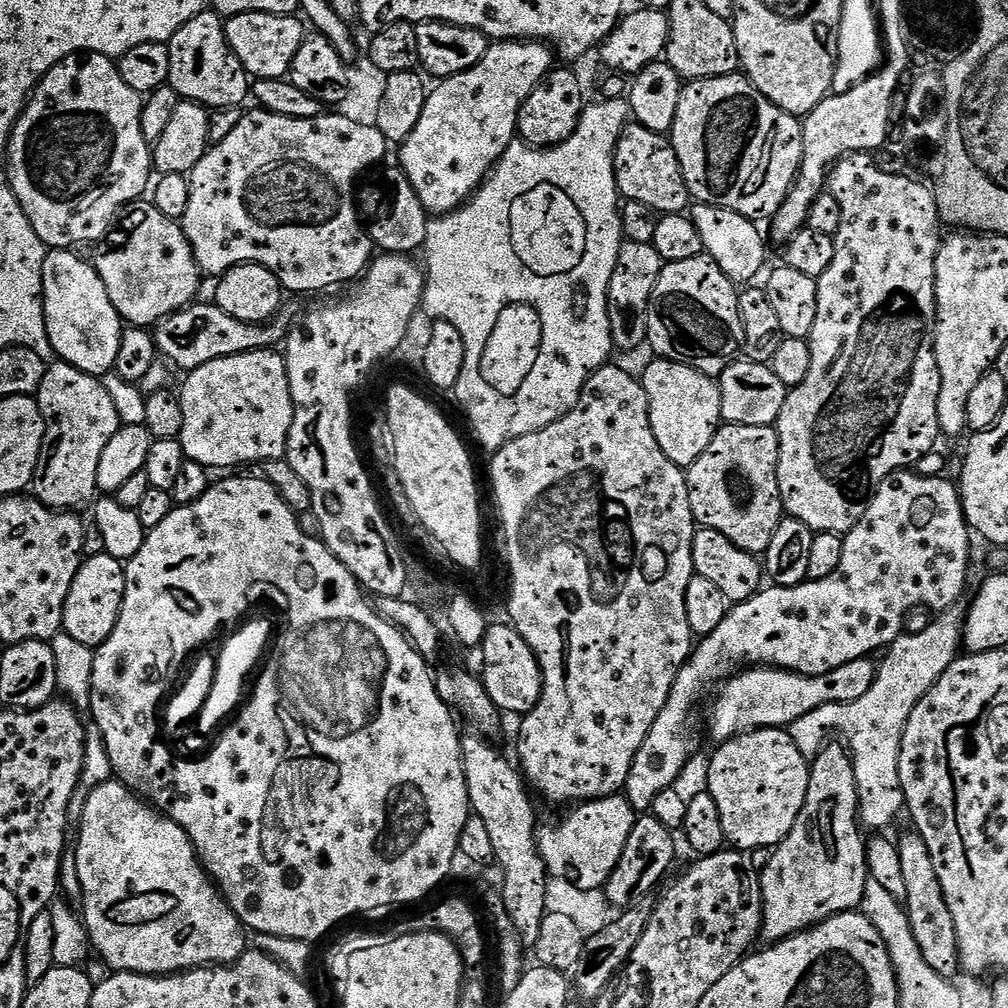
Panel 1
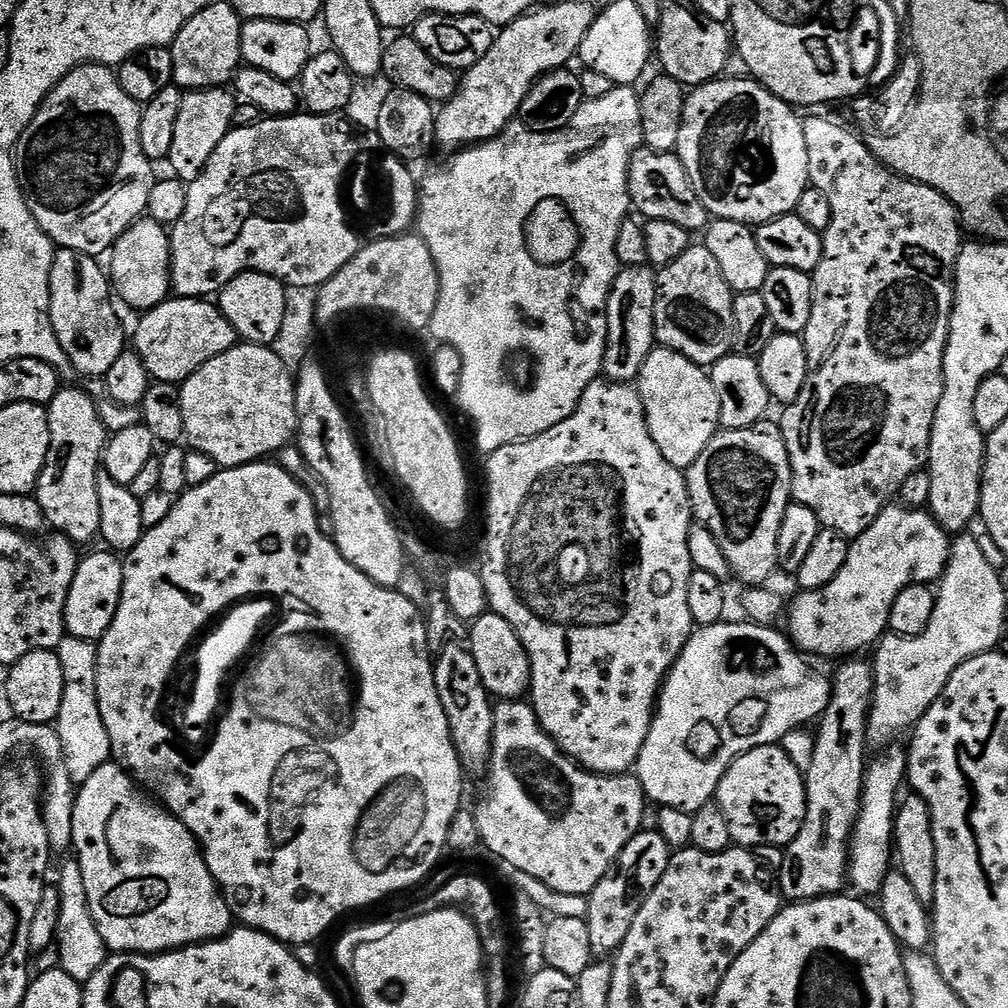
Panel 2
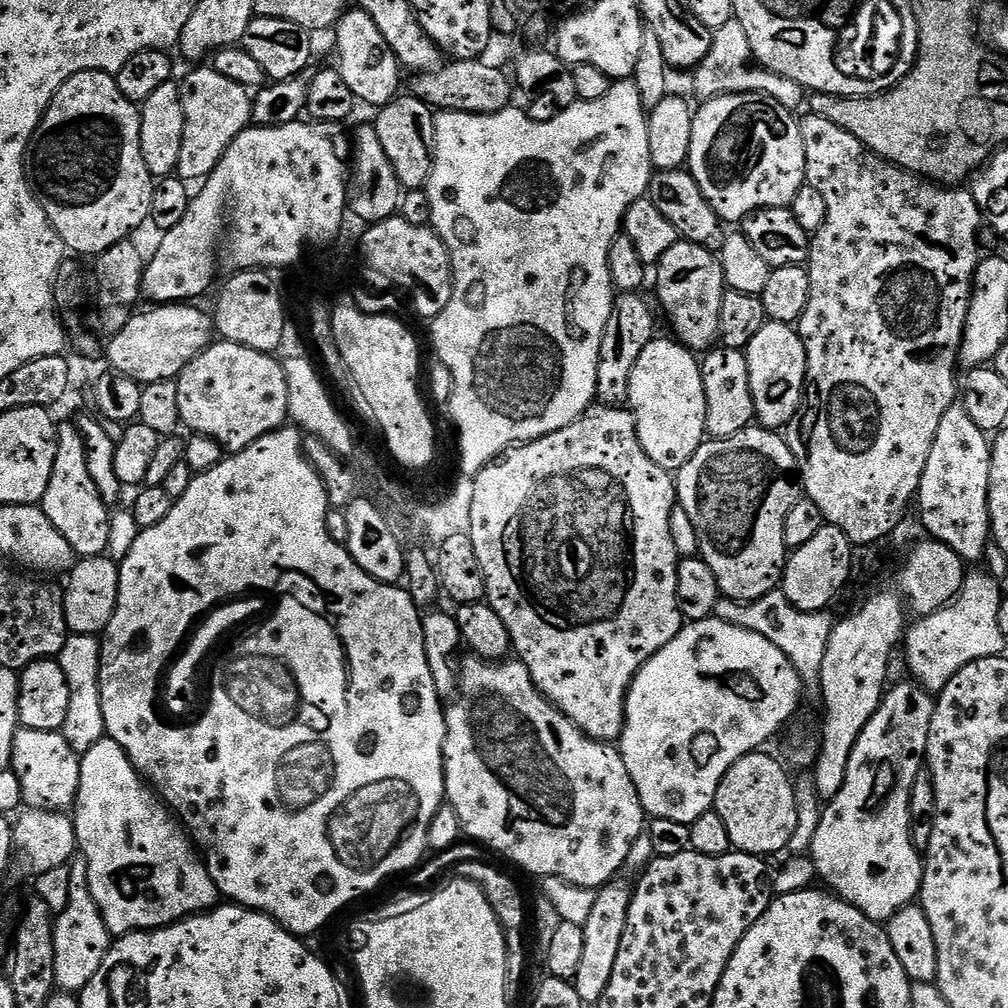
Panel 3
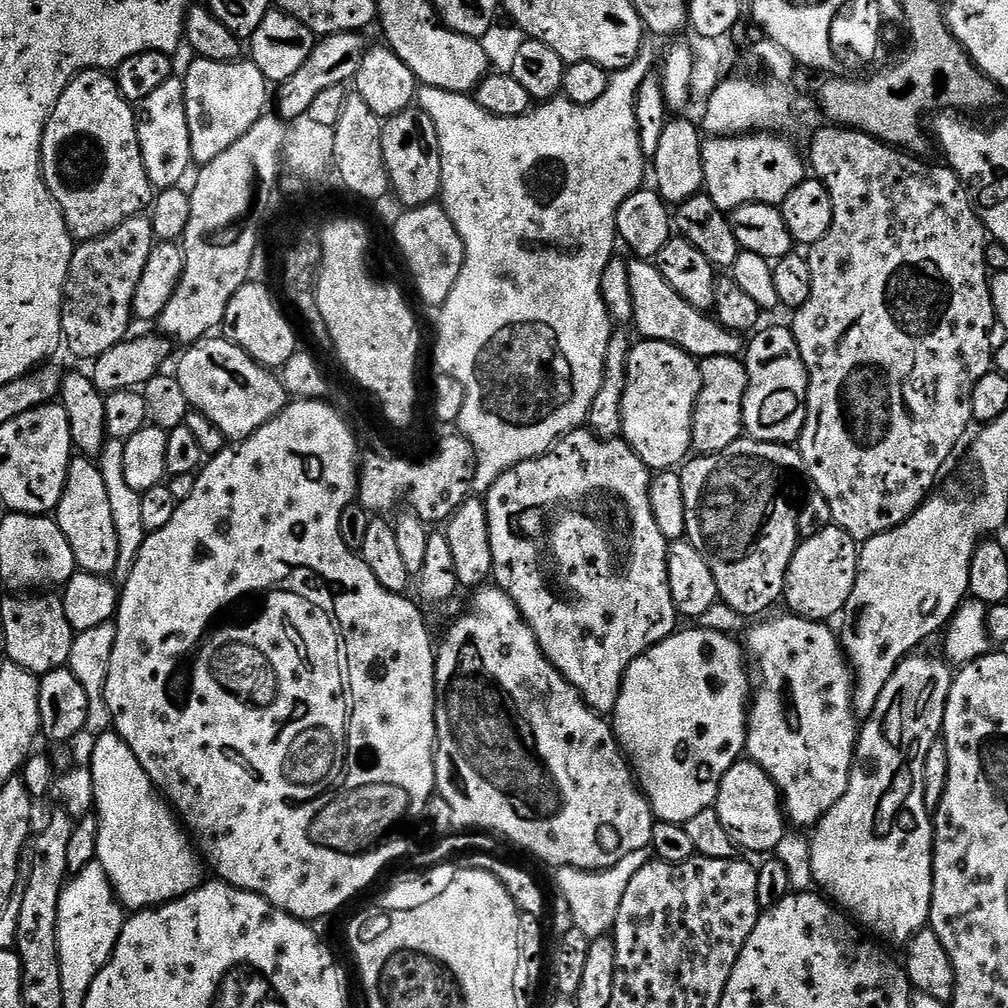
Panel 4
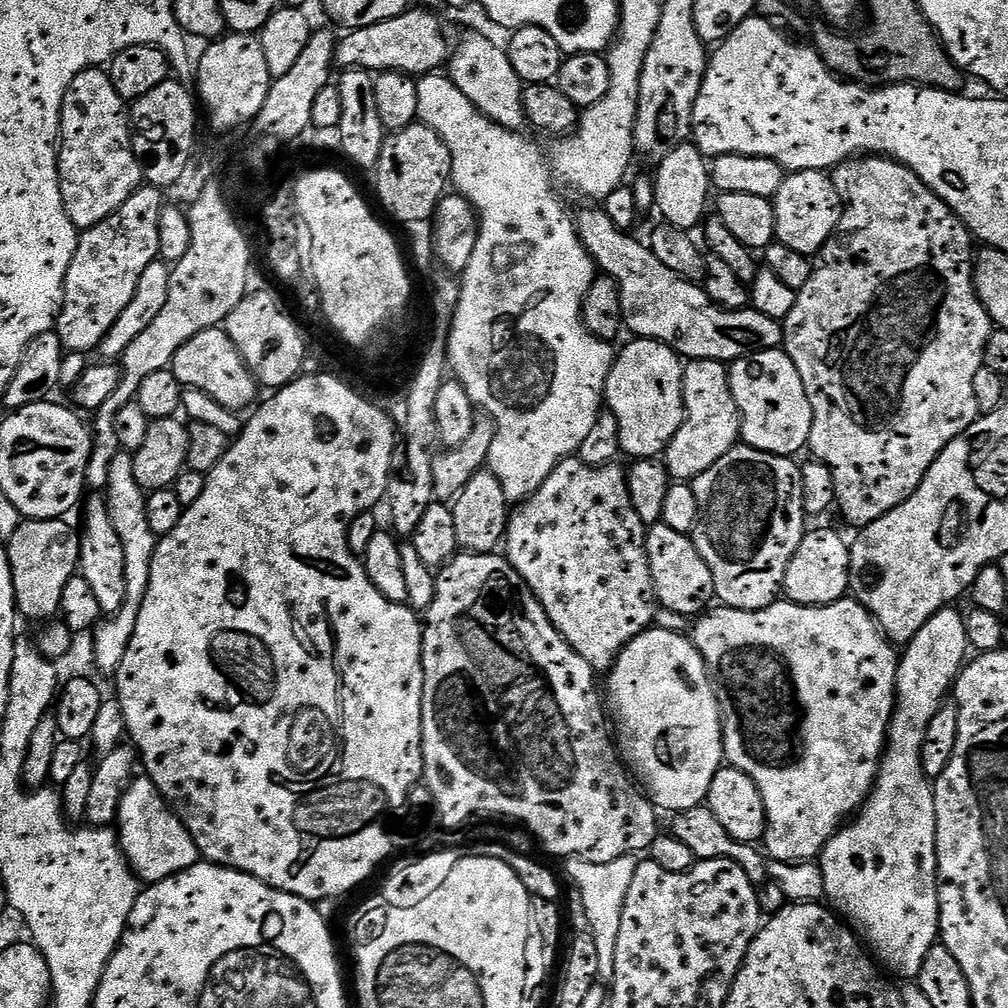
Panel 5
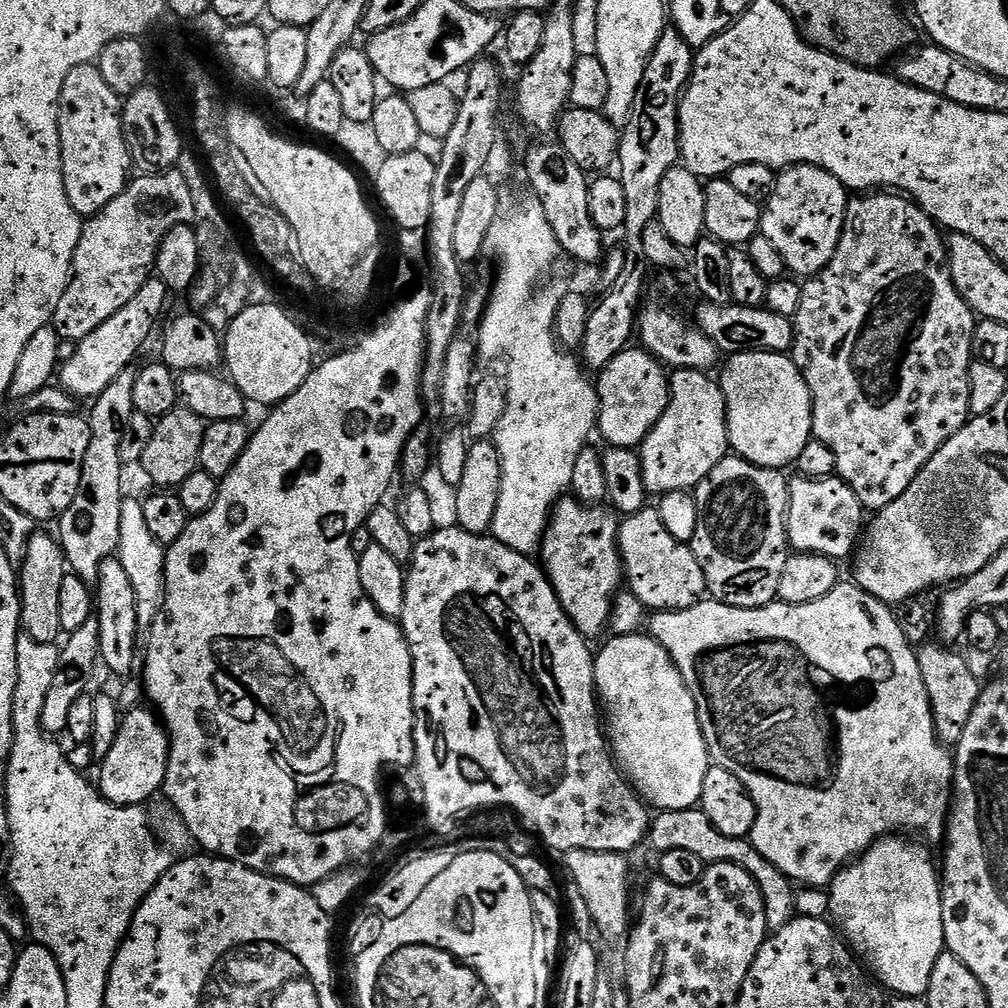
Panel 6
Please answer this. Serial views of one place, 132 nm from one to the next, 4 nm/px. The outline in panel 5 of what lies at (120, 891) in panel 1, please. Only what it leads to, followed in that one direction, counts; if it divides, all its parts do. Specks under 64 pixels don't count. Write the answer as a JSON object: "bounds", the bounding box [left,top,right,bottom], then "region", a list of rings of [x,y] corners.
{"bounds":[118,774,202,885],"region":[[[144,774],[137,775],[124,792],[118,817],[118,839],[128,865],[145,885],[170,878],[202,860],[184,823],[160,797],[154,782]]]}

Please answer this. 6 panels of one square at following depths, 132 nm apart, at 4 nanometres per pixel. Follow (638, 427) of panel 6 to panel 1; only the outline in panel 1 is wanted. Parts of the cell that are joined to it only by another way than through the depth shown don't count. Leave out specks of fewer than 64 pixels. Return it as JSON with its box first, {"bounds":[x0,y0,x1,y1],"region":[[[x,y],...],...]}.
{"bounds":[642,359,722,470],"region":[[[653,359],[653,364],[642,375],[642,383],[648,395],[650,426],[662,454],[685,470],[710,446],[714,434],[722,426],[722,398],[720,385],[715,379],[685,364],[673,360]]]}

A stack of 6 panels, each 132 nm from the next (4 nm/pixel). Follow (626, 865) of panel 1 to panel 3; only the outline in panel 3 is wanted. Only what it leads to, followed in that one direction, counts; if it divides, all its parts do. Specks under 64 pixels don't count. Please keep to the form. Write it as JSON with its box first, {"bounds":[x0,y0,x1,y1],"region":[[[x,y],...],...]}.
{"bounds":[572,885,632,1006],"region":[[[607,885],[597,893],[596,902],[587,922],[584,924],[586,934],[585,953],[581,969],[572,981],[578,990],[578,996],[586,1006],[597,1005],[603,998],[613,974],[615,959],[618,958],[622,936],[626,930],[626,918],[629,917],[629,904],[632,901],[631,889],[624,886]]]}

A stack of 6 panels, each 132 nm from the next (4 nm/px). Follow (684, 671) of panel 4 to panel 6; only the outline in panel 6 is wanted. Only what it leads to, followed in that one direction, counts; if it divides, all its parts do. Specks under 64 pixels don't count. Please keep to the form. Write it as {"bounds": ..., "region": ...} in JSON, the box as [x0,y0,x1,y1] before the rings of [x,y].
{"bounds":[594,635,710,812],"region":[[[613,635],[611,639],[601,652],[595,653],[594,678],[598,704],[610,729],[610,751],[620,771],[653,809],[665,812],[697,807],[702,782],[706,782],[710,767],[710,757],[702,726],[698,722],[696,703],[682,674],[668,657],[668,651],[661,648],[651,635]]]}

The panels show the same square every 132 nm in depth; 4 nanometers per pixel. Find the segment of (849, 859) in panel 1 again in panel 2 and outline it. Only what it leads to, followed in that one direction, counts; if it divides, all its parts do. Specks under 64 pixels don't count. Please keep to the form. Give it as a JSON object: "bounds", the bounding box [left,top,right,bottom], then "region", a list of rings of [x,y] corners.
{"bounds":[778,658,876,902],"region":[[[848,658],[837,670],[836,676],[831,677],[832,697],[830,706],[826,706],[823,716],[815,729],[814,754],[810,758],[810,766],[806,773],[806,787],[808,789],[808,805],[804,822],[800,825],[798,834],[792,843],[783,849],[784,861],[780,864],[778,872],[778,887],[781,897],[788,902],[801,900],[817,900],[819,896],[834,896],[843,893],[848,880],[848,853],[852,830],[856,827],[856,815],[860,813],[860,794],[864,791],[864,773],[866,771],[866,755],[864,748],[869,747],[868,742],[868,712],[874,703],[876,678],[874,668],[864,658]]]}

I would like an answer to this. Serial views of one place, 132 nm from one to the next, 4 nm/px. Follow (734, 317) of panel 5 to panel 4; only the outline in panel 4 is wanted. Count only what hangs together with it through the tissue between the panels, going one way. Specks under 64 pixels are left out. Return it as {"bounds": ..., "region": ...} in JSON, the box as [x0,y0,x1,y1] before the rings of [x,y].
{"bounds":[628,258,742,358],"region":[[[644,258],[628,260],[630,272],[630,298],[634,298],[634,314],[632,324],[645,340],[670,342],[691,356],[703,358],[706,356],[739,357],[742,352],[742,340],[737,333],[726,330],[708,312],[699,312],[666,278],[661,274],[655,263]]]}

